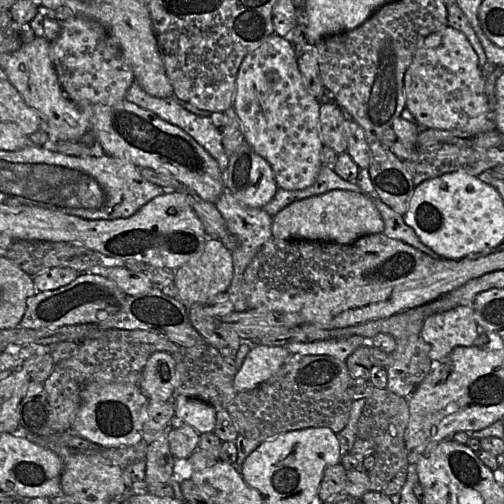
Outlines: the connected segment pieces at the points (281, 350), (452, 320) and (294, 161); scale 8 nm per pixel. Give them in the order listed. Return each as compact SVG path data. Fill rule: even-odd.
M255 344L233 379L236 393L258 387L275 375L291 353L283 346Z
M472 305L427 316L420 337L430 346L433 366L441 362L456 347L470 347L478 337L480 327L474 318Z
M274 33L243 59L232 108L240 120L245 142L270 164L280 189L302 190L317 179L324 146L320 105L321 101L306 90L294 46L286 38Z

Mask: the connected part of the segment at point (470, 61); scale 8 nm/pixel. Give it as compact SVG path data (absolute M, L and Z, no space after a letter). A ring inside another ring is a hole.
M445 26L428 35L414 54L404 76L406 108L415 116L419 128L439 130L476 130L487 113L486 79L481 73L478 58L464 34Z

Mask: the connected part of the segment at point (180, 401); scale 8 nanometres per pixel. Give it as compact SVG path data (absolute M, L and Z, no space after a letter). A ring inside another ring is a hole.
M176 394L174 397L174 417L171 427L190 425L199 434L213 432L216 424L216 409L197 398Z

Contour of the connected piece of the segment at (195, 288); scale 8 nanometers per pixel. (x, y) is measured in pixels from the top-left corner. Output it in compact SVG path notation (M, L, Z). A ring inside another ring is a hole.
M208 239L203 252L175 271L178 299L185 305L199 305L227 291L233 277L232 253L218 239Z

